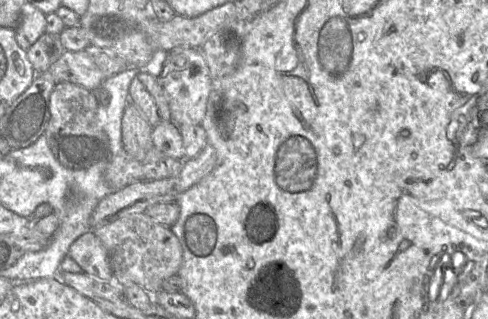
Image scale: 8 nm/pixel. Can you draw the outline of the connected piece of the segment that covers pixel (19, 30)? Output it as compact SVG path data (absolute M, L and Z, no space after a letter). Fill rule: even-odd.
M25 2L21 8L20 20L15 28L18 45L28 50L45 33L46 15L32 4Z

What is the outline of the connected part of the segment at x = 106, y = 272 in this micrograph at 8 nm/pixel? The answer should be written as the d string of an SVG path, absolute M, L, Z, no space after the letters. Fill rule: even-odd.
M88 231L76 239L67 255L81 267L84 273L102 281L113 281L107 250L93 231Z

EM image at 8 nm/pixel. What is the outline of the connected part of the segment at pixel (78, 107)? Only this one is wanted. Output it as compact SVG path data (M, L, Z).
M70 82L57 83L50 94L50 119L45 129L48 145L61 165L72 170L87 169L109 157L109 139L97 120L97 100L93 93Z

